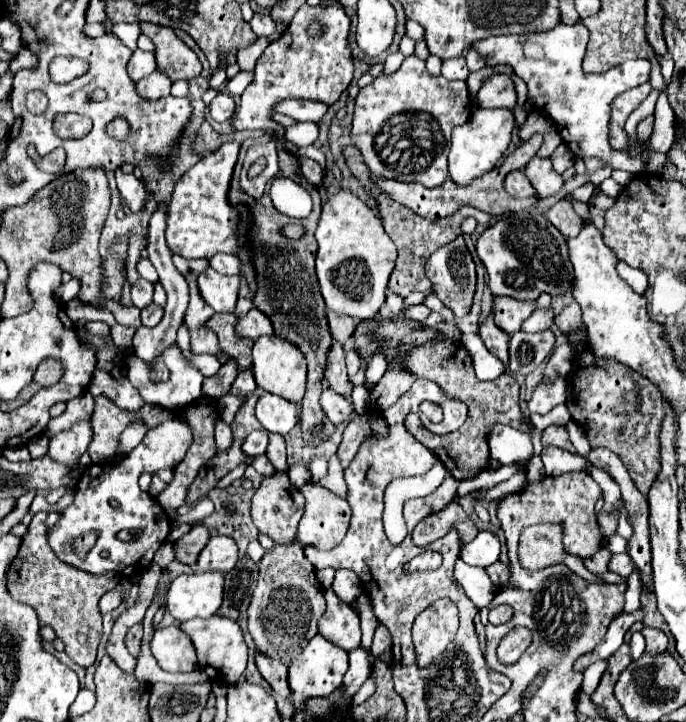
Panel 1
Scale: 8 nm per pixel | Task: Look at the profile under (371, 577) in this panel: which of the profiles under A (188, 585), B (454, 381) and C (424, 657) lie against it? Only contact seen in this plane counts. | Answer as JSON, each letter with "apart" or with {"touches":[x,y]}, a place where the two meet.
{"A":"apart","B":{"touches":[428,428]},"C":{"touches":[426,608]}}

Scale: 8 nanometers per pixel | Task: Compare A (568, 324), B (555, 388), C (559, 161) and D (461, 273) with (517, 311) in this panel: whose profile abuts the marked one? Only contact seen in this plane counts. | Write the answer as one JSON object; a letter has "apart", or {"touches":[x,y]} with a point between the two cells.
{"A":"apart","B":"apart","C":"apart","D":"apart"}

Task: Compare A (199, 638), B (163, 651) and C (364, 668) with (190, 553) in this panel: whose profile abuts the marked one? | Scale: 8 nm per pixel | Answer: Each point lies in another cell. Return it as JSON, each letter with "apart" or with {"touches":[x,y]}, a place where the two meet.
{"A":"apart","B":"apart","C":"apart"}

